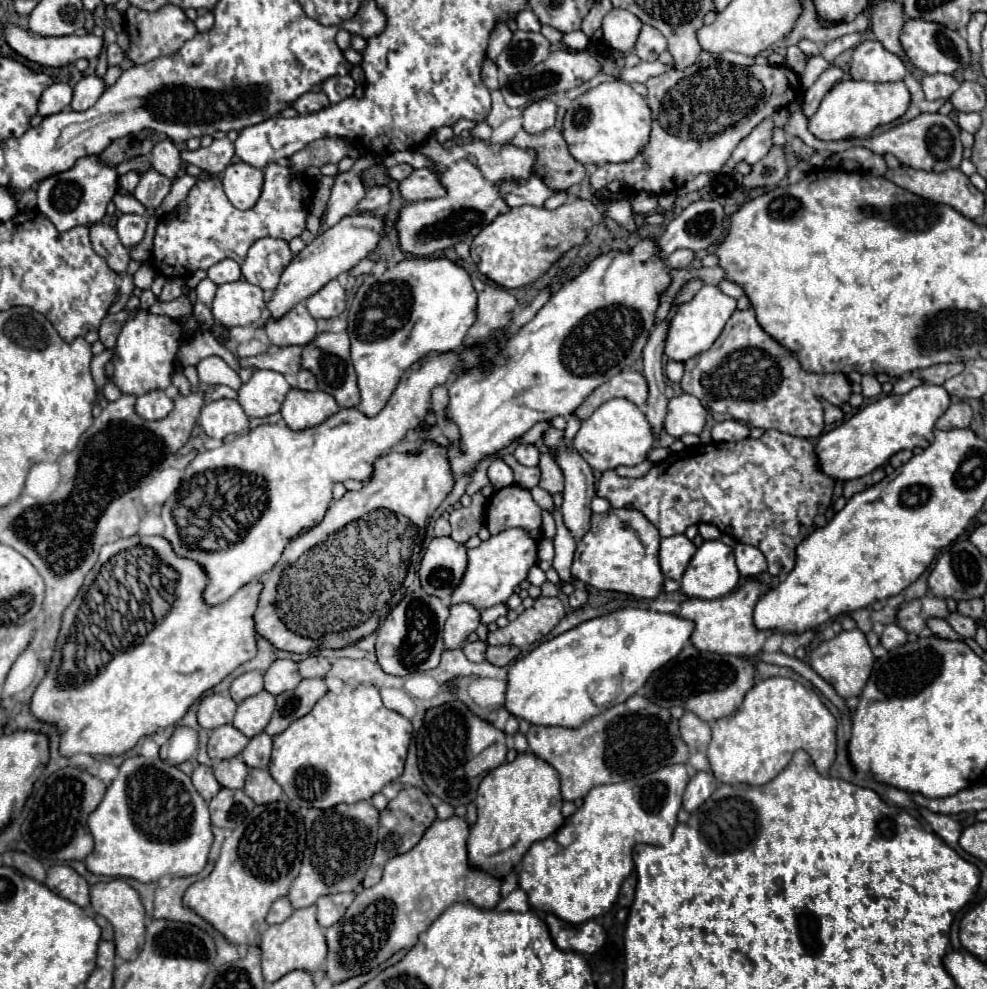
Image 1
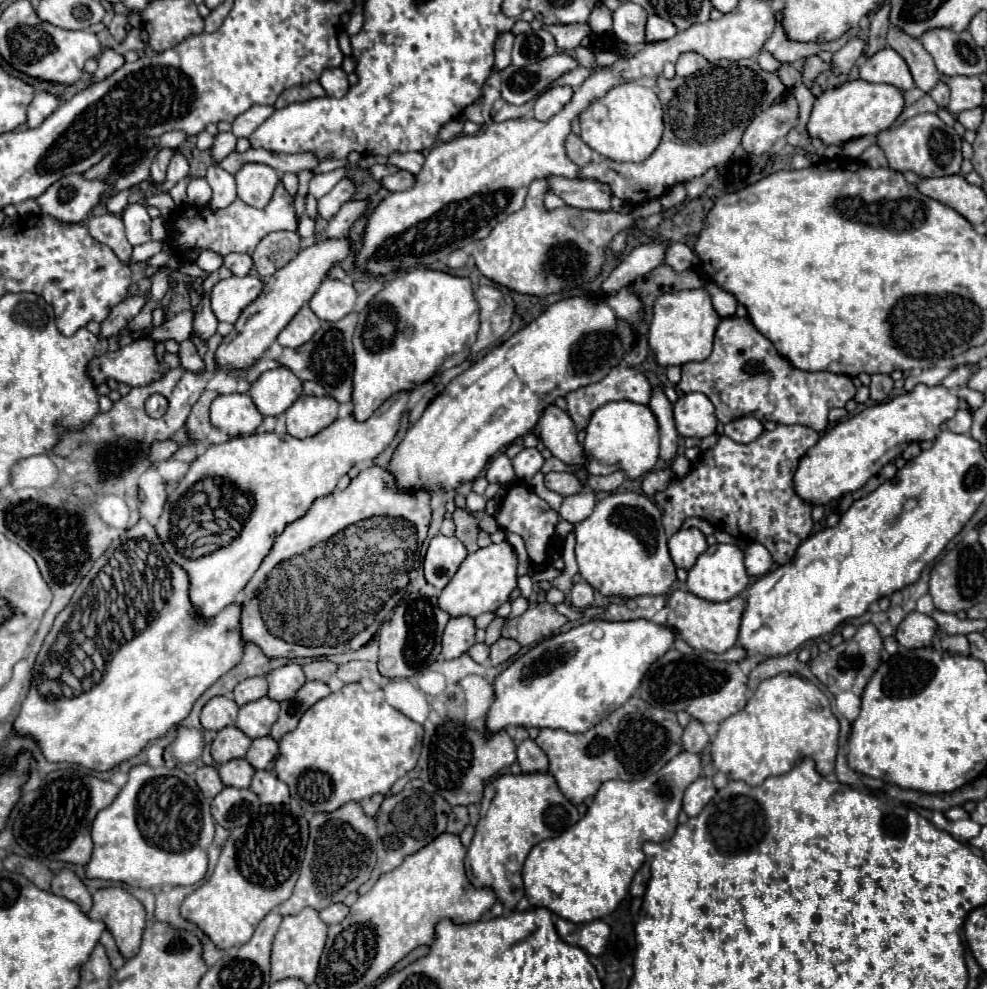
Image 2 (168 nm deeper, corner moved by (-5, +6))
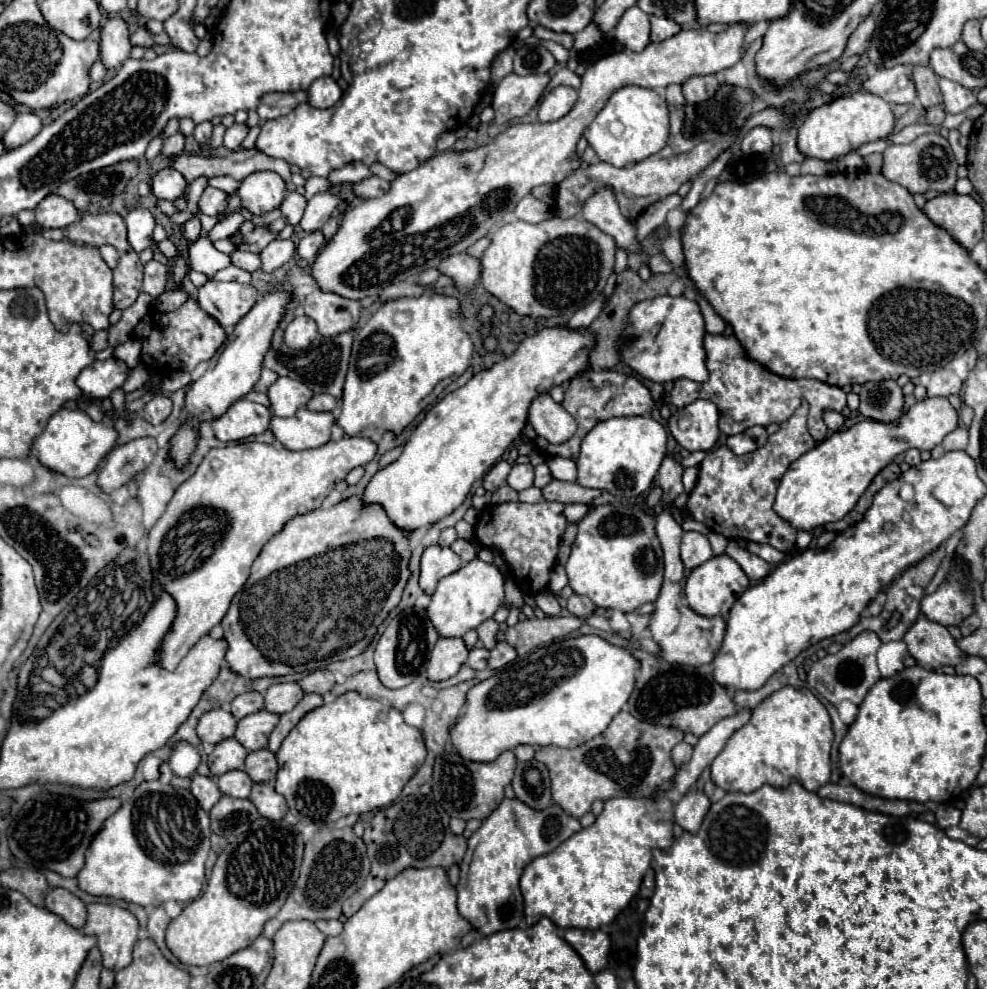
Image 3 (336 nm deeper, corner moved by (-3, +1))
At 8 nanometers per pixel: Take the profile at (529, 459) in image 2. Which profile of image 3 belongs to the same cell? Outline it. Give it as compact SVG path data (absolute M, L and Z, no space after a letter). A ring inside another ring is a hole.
M530 463L526 465L514 465L506 483L514 489L514 491L524 491L528 487L532 487L534 481L534 467Z

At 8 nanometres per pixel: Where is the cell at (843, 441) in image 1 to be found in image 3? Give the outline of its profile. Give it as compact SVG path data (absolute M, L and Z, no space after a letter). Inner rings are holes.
M926 397L912 405L900 421L880 425L878 421L860 421L846 431L836 431L832 437L818 443L804 457L796 459L784 473L774 511L798 531L812 531L824 523L840 521L858 503L870 481L888 461L912 447L932 451L942 439L958 427L958 413L946 397Z

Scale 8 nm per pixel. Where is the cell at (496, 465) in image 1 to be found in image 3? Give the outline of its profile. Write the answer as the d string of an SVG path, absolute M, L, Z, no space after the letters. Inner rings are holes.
M498 461L498 463L486 473L486 477L484 477L484 489L486 489L486 491L494 491L494 489L498 489L498 487L506 481L510 469L512 469L510 463L506 463L506 461Z

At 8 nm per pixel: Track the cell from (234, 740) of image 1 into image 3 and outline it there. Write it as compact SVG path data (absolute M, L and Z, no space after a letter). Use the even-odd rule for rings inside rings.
M224 739L220 741L214 751L208 755L208 767L212 775L224 775L234 769L244 769L244 759L248 751L236 741L236 739Z

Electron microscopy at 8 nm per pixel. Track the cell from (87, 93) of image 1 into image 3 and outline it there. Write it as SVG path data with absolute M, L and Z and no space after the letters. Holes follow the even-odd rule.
M108 17L100 27L100 59L106 69L118 69L130 57L130 33L124 17Z

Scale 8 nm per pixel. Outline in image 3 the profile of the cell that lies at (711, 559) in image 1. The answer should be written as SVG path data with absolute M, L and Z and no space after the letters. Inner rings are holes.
M720 555L720 557L712 557L710 561L706 561L704 565L696 567L684 585L684 595L686 595L686 603L692 611L696 611L702 617L726 617L728 609L734 605L736 597L740 597L740 593L744 593L750 585L750 579L746 577L746 573L740 569L740 565L736 565L736 561L732 561L728 555Z

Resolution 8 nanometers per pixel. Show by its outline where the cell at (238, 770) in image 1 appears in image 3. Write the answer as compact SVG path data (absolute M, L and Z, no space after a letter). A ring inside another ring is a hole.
M232 771L232 773L224 773L218 777L218 787L228 797L248 799L252 785L254 785L252 779L244 771Z

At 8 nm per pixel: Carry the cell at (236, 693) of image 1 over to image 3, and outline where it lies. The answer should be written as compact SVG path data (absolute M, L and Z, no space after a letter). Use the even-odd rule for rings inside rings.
M250 691L250 693L242 693L240 697L236 697L232 703L230 703L230 713L236 717L236 719L242 719L250 713L256 713L264 707L264 697L262 693L256 693L256 691Z

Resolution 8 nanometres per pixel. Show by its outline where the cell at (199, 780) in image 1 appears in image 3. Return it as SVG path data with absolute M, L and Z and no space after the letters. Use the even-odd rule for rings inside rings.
M194 775L192 777L192 795L196 797L198 805L204 809L204 811L210 811L212 805L220 799L220 789L216 785L216 781L212 777L202 777L202 775Z

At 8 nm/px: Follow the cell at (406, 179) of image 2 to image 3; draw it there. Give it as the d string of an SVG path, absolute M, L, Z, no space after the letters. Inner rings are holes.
M370 175L366 179L362 179L360 183L354 183L352 185L352 191L356 197L362 197L362 199L370 199L370 197L380 197L380 193L386 193L388 191L388 181L376 177L376 175Z

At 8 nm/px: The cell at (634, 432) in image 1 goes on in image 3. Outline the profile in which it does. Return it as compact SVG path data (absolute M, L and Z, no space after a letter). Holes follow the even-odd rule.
M614 417L592 429L580 447L578 483L582 487L608 491L620 499L634 499L646 493L666 457L666 429L652 417Z

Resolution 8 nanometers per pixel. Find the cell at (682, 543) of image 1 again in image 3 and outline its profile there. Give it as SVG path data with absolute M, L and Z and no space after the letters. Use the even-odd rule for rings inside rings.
M688 531L682 537L682 561L686 569L694 569L702 563L706 563L708 559L712 559L712 547L706 535L696 533L696 531Z

